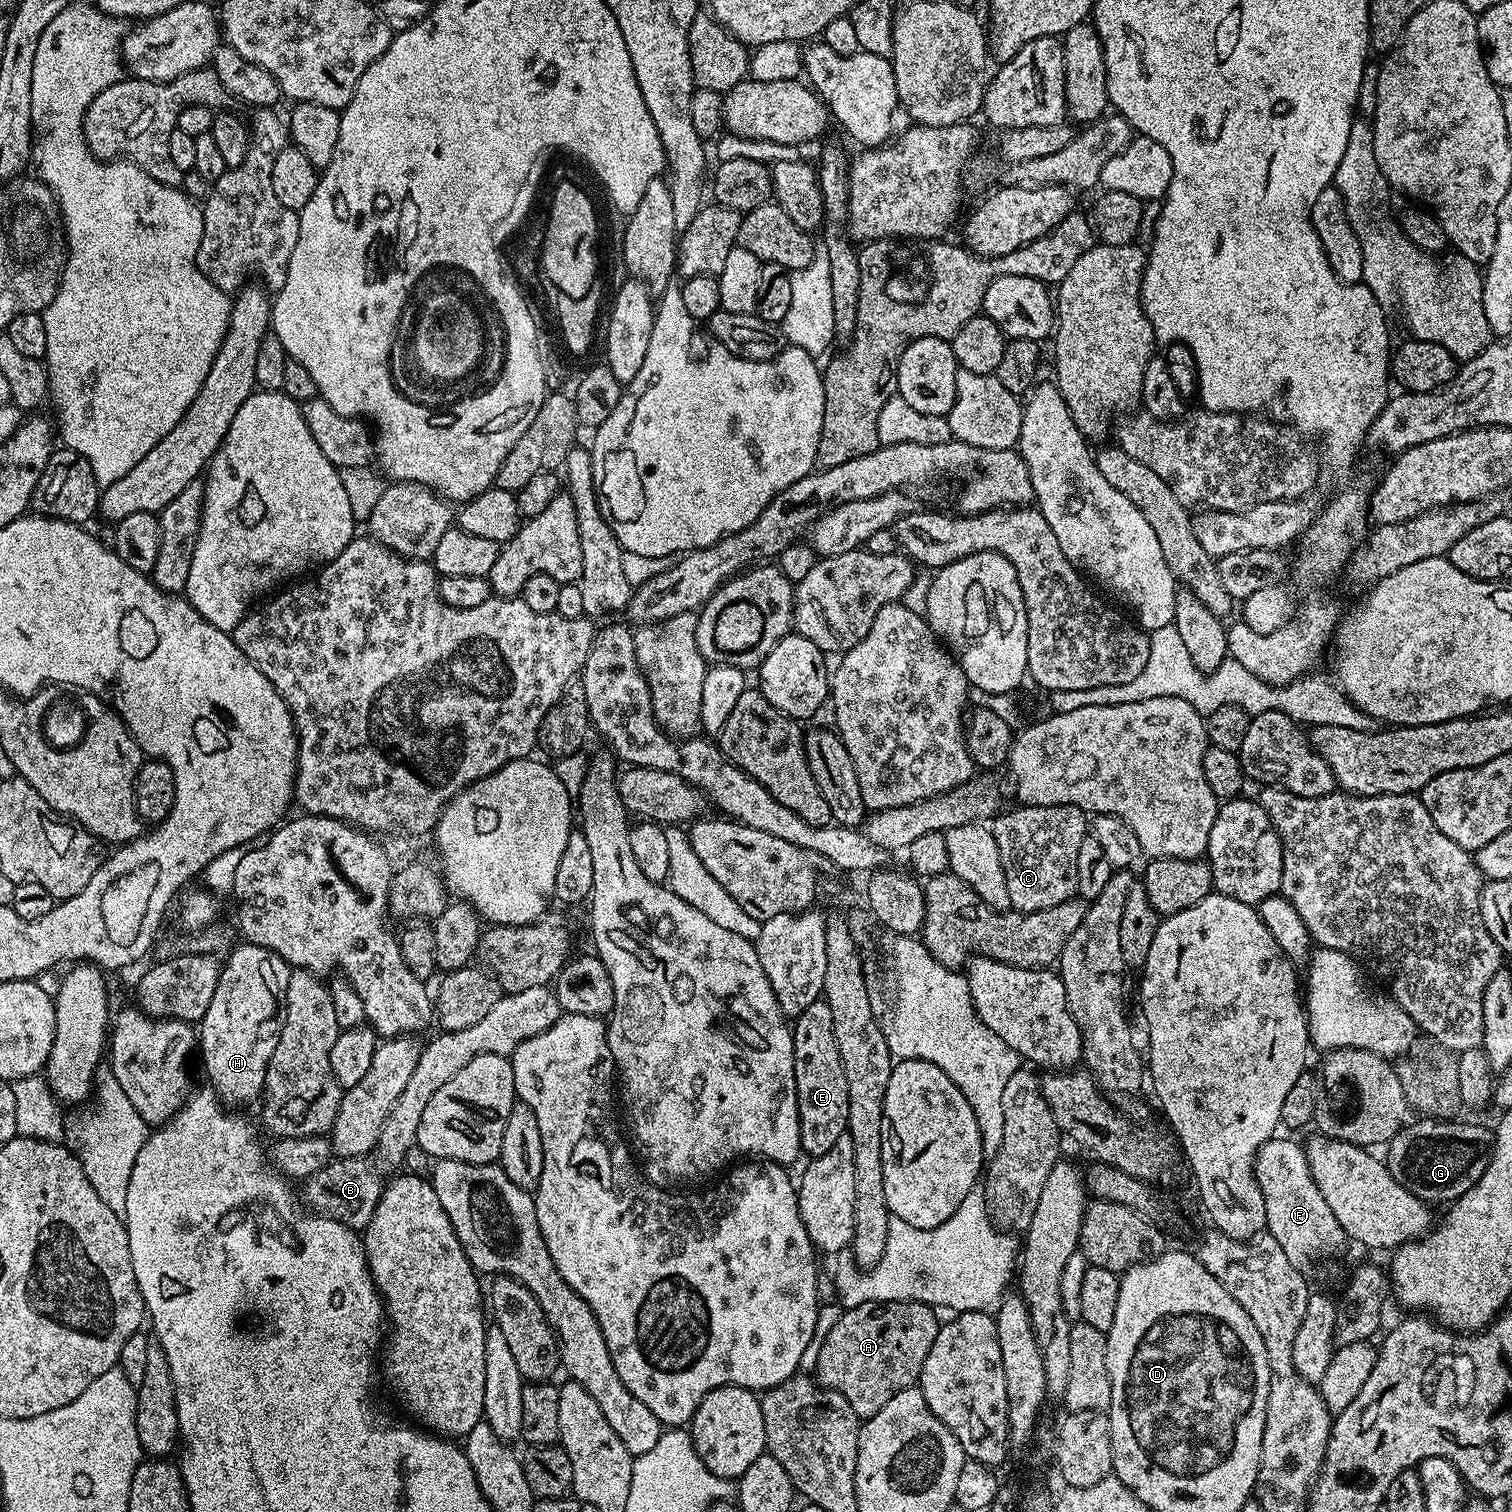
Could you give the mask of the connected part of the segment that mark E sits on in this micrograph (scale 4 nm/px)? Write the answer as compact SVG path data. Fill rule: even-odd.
M823 1000L810 1002L791 1025L794 1042L794 1082L800 1119L800 1147L809 1157L821 1156L846 1135L848 1130L848 1107L846 1074L842 1070L842 1058L834 1038L834 1018L830 1006Z

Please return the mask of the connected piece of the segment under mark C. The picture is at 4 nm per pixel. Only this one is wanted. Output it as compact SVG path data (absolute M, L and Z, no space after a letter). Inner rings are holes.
M1055 804L1054 806L1015 806L1007 812L1001 811L991 821L990 827L994 834L994 842L998 842L998 854L1002 854L1002 870L1004 871L1004 895L1007 903L1017 912L1037 912L1038 910L1050 910L1050 906L1062 906L1062 902L1073 899L1076 896L1078 886L1078 850L1082 850L1082 842L1090 832L1089 817L1078 806L1069 804Z

